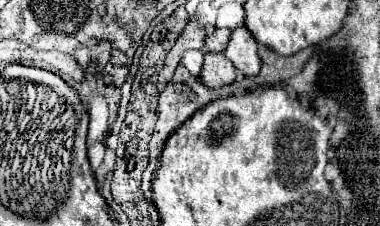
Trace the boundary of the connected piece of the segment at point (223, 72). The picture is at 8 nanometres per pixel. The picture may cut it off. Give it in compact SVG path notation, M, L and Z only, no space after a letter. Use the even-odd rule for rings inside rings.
M208 52L204 58L204 68L200 72L200 80L204 86L208 88L222 88L232 84L236 78L236 68L232 66L232 62L228 62L228 58L220 52Z

